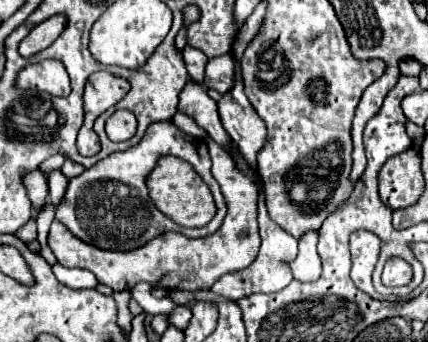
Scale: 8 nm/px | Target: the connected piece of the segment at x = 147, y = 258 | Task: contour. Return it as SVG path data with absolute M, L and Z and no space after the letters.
M208 139L208 151L212 157L212 175L218 181L228 213L224 217L222 229L218 233L206 235L202 239L190 239L182 233L162 233L140 249L122 253L122 251L102 251L92 247L78 237L74 237L60 221L52 221L48 245L54 251L56 259L64 267L80 267L88 269L96 275L98 283L108 285L112 291L132 289L140 281L148 281L152 287L166 289L208 289L214 281L224 273L232 273L238 269L246 269L260 249L260 233L258 233L258 189L250 177L246 177L236 165L234 159L212 139Z

